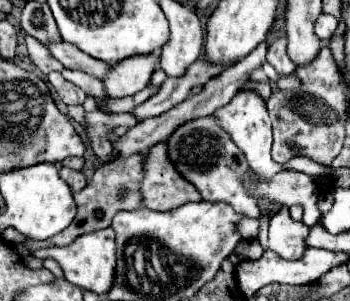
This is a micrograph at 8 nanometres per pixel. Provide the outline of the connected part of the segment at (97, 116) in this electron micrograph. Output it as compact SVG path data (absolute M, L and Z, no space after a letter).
M99 109L86 114L86 122L89 127L86 133L93 142L93 152L97 158L105 160L105 156L111 154L110 129L123 126L132 128L138 124L138 120L130 113L105 114Z

